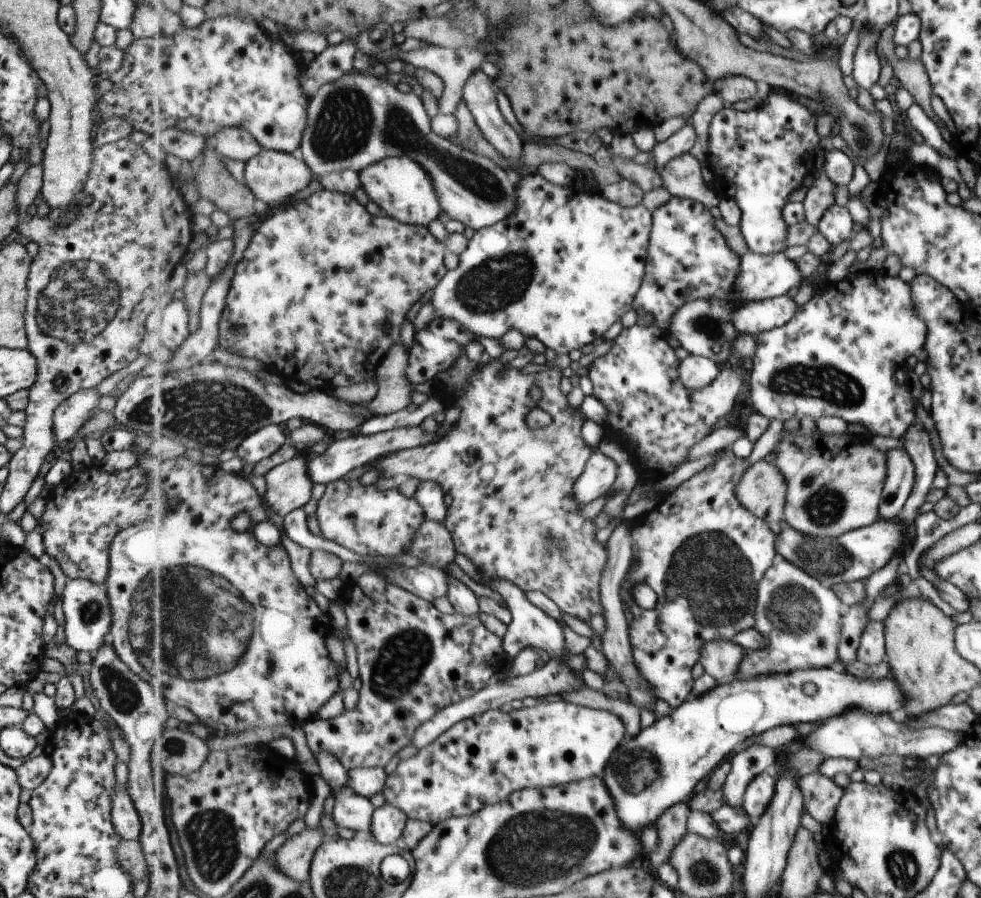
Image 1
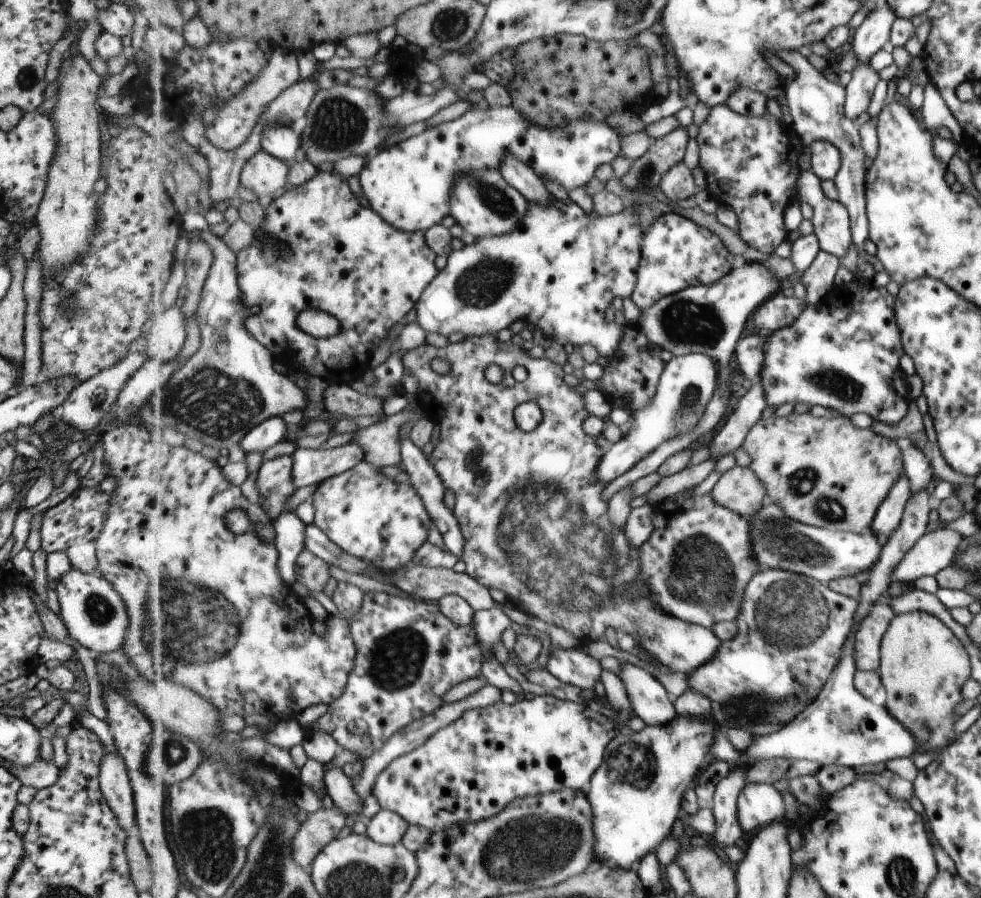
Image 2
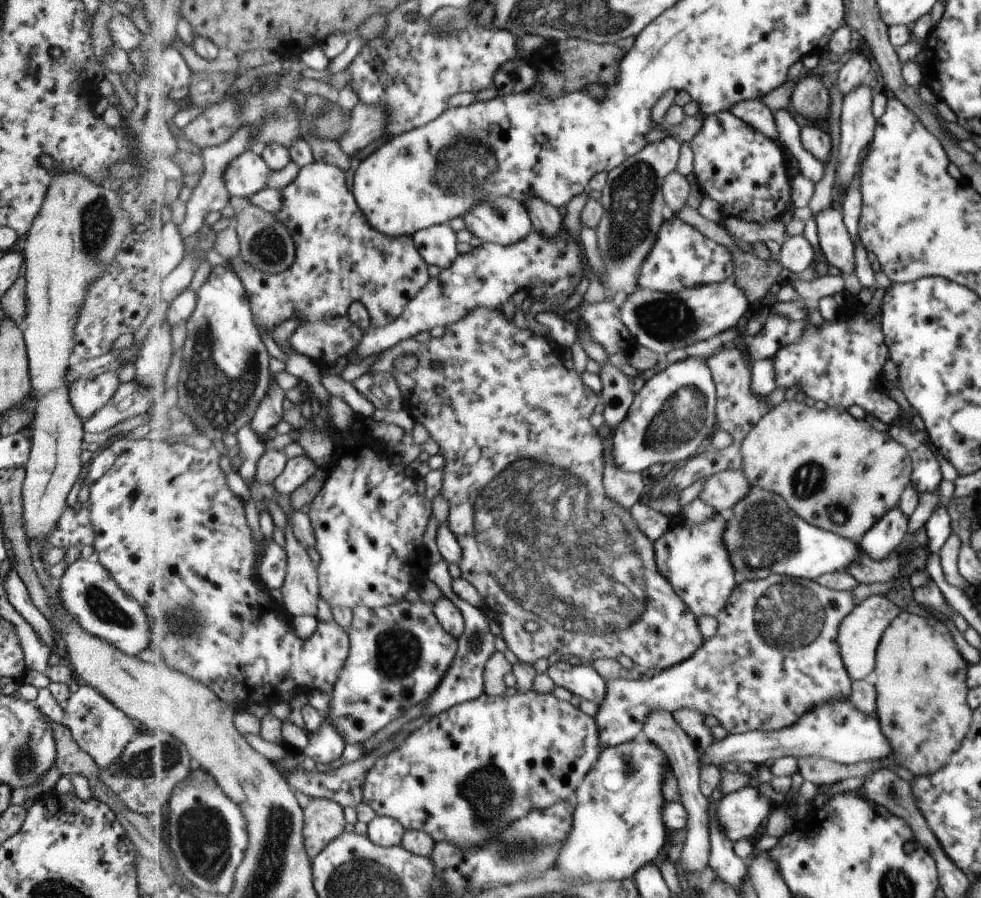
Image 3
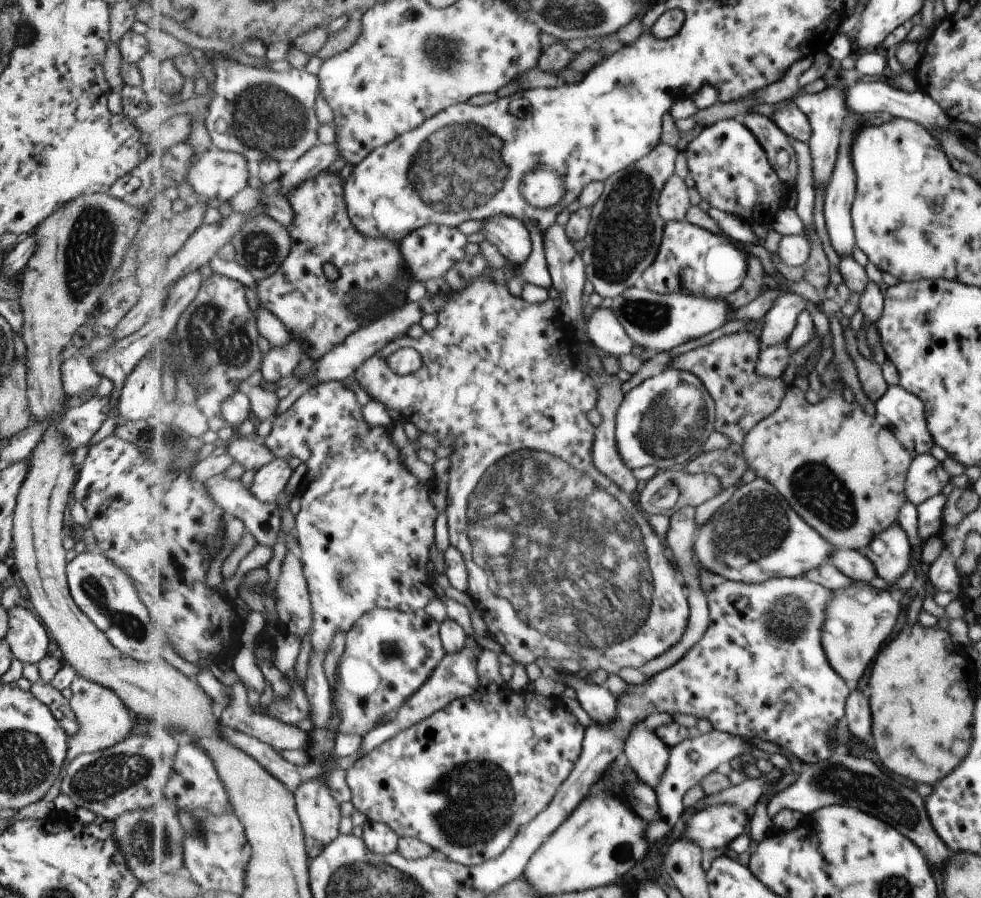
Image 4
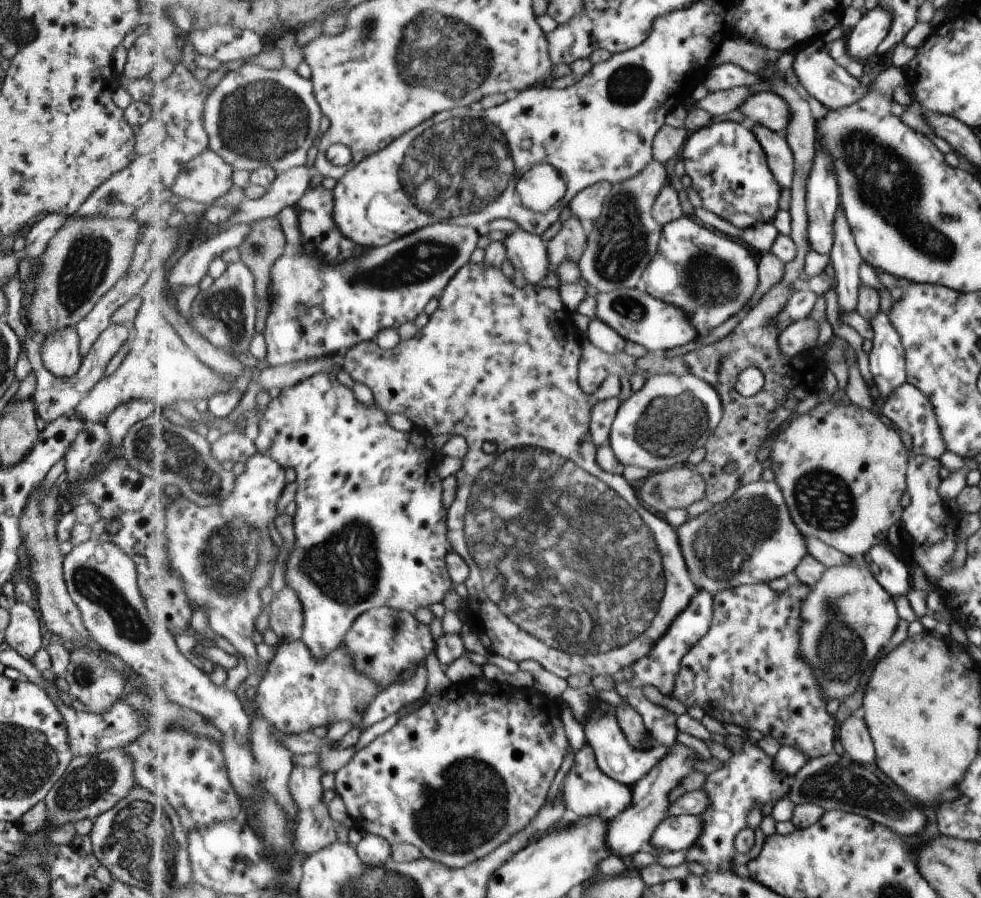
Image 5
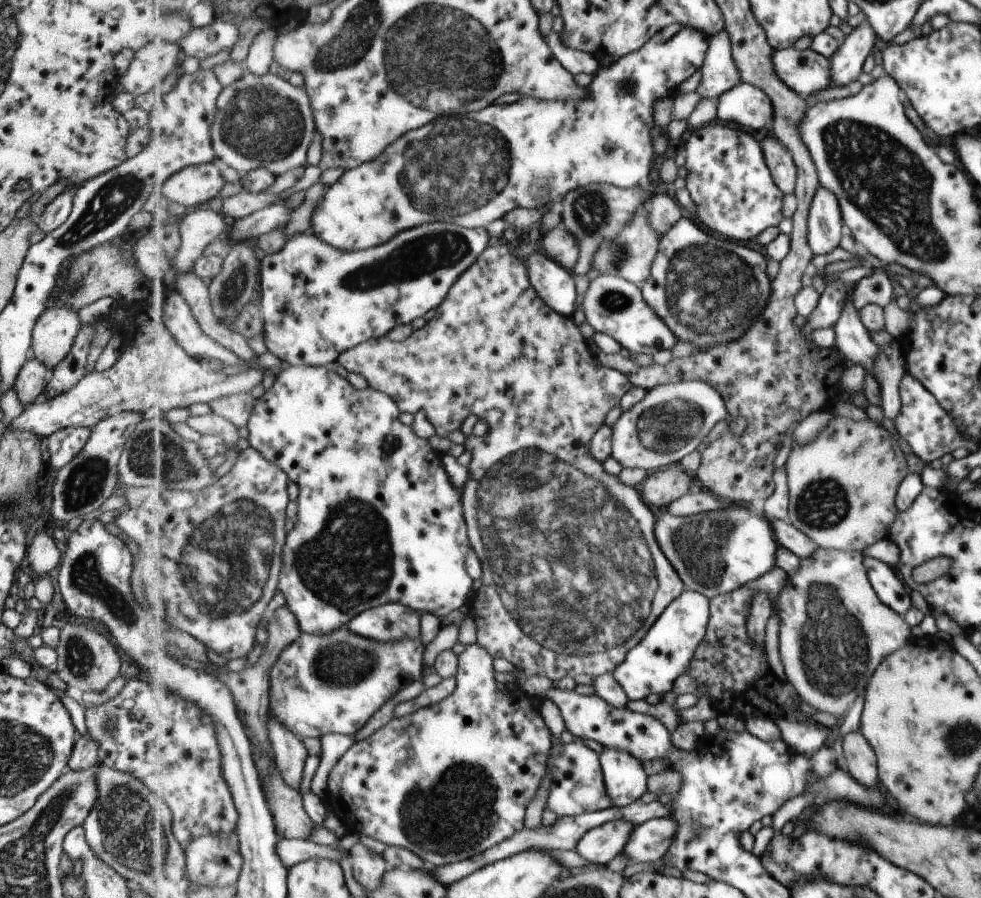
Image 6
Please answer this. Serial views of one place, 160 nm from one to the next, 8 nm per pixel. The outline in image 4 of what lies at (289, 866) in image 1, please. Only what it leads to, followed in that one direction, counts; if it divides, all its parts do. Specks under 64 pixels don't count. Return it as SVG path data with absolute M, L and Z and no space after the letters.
M324 776L302 784L295 794L308 853L315 859L340 835L340 802L328 788Z

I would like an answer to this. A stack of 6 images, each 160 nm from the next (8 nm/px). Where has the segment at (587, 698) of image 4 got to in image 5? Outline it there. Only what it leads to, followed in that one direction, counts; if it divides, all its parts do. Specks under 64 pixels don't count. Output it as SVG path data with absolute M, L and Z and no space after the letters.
M593 696L599 702L592 708L586 720L585 736L587 744L596 752L597 762L601 770L608 773L610 777L622 783L635 786L644 776L647 776L656 764L669 752L671 747L655 743L648 751L635 750L626 739L625 733L618 721L617 708L597 696Z

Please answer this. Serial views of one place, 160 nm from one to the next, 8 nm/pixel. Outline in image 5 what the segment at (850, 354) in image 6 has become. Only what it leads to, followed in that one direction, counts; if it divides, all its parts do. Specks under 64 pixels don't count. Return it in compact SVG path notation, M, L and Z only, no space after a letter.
M840 204L835 211L832 227L834 237L829 261L835 275L835 296L838 308L851 312L856 308L860 286L858 268L862 258L855 246Z

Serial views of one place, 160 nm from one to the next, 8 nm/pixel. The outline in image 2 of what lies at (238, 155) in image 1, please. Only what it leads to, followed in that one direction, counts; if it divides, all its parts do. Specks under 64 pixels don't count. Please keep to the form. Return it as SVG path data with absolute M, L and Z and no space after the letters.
M278 47L271 54L270 63L257 75L257 78L241 91L234 99L223 104L218 114L213 120L211 127L206 128L208 139L217 148L234 151L243 146L245 141L253 134L254 128L259 122L260 116L268 106L290 86L293 86L301 74L297 74L299 68L299 58L293 50Z

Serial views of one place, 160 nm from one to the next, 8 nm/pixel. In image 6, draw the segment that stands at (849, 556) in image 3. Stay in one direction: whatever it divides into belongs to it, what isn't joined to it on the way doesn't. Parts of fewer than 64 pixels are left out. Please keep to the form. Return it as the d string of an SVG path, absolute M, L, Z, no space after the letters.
M727 503L721 510L690 517L676 517L663 510L656 535L668 559L676 566L686 590L715 599L771 572L780 544L772 522L763 513L749 511L745 503Z

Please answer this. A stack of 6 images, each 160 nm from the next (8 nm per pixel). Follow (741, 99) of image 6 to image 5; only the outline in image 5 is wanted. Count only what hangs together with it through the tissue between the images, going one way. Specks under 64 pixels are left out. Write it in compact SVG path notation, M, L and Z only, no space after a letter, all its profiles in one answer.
M775 91L757 93L748 97L738 110L755 124L766 126L787 138L792 110L790 104L779 93Z

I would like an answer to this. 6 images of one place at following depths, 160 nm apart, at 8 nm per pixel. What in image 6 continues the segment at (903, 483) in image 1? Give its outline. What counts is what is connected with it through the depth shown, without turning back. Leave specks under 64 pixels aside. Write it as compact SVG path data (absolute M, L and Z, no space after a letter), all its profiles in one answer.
M865 555L865 564L869 564L869 580L873 580L873 588L881 592L881 600L885 600L893 612L903 615L911 607L911 601L893 568L869 555Z

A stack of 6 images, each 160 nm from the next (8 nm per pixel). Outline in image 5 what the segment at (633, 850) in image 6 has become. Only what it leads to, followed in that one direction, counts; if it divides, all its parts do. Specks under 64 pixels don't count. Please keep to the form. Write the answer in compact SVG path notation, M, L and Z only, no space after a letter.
M697 815L667 817L657 828L651 846L665 851L688 851L704 831L704 818Z

